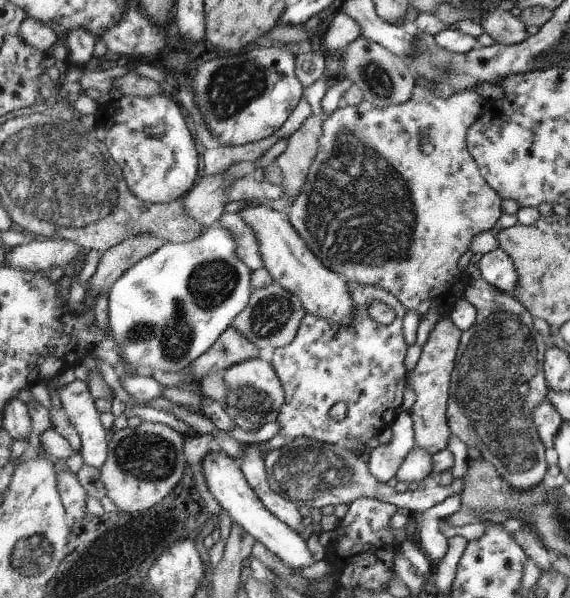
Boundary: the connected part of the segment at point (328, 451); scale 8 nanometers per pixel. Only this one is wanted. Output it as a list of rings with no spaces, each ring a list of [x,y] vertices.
[[[299,437],[266,454],[264,464],[269,485],[277,495],[281,495],[285,501],[293,502],[297,508],[308,504],[317,514],[320,509],[341,509],[341,505],[351,505],[361,498],[367,498],[396,505],[399,511],[419,516],[425,510],[445,501],[449,495],[459,495],[465,487],[461,478],[454,479],[444,487],[429,483],[425,488],[412,487],[398,492],[388,482],[377,481],[368,468],[368,463],[348,448],[347,440],[329,444]]]

